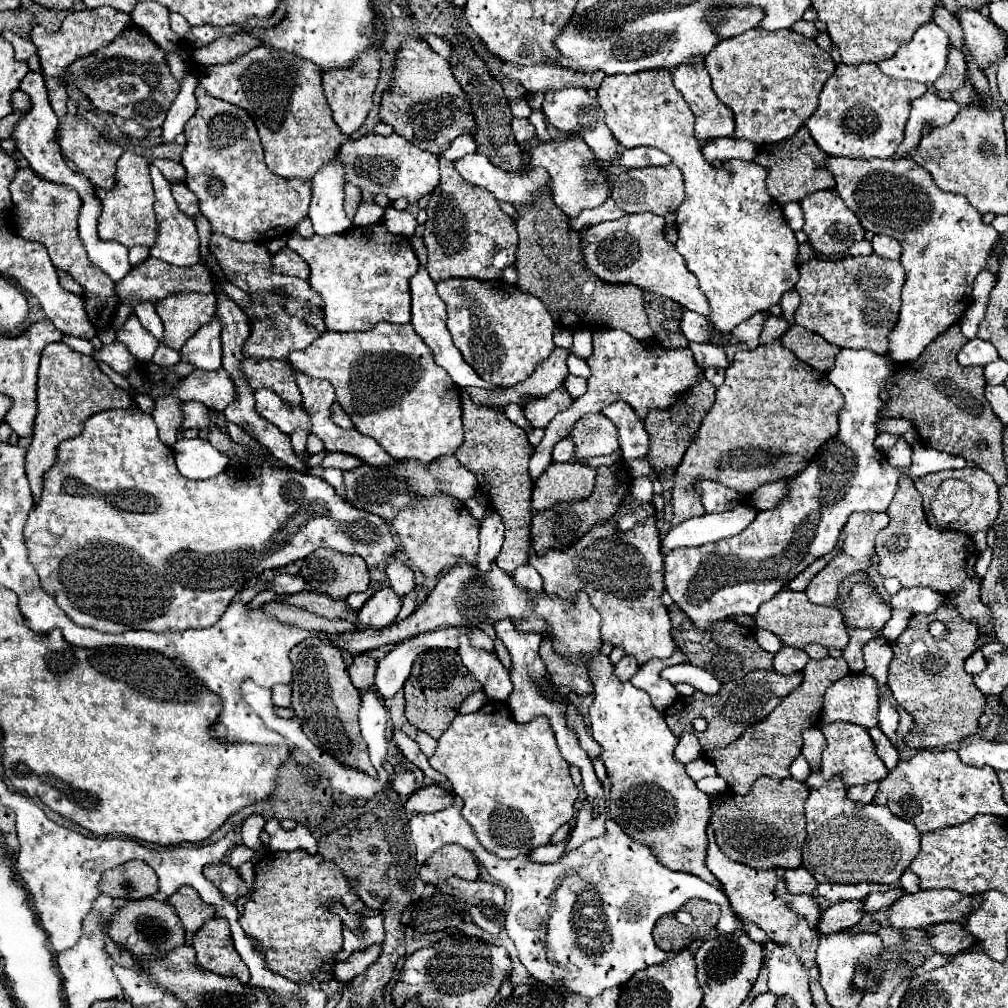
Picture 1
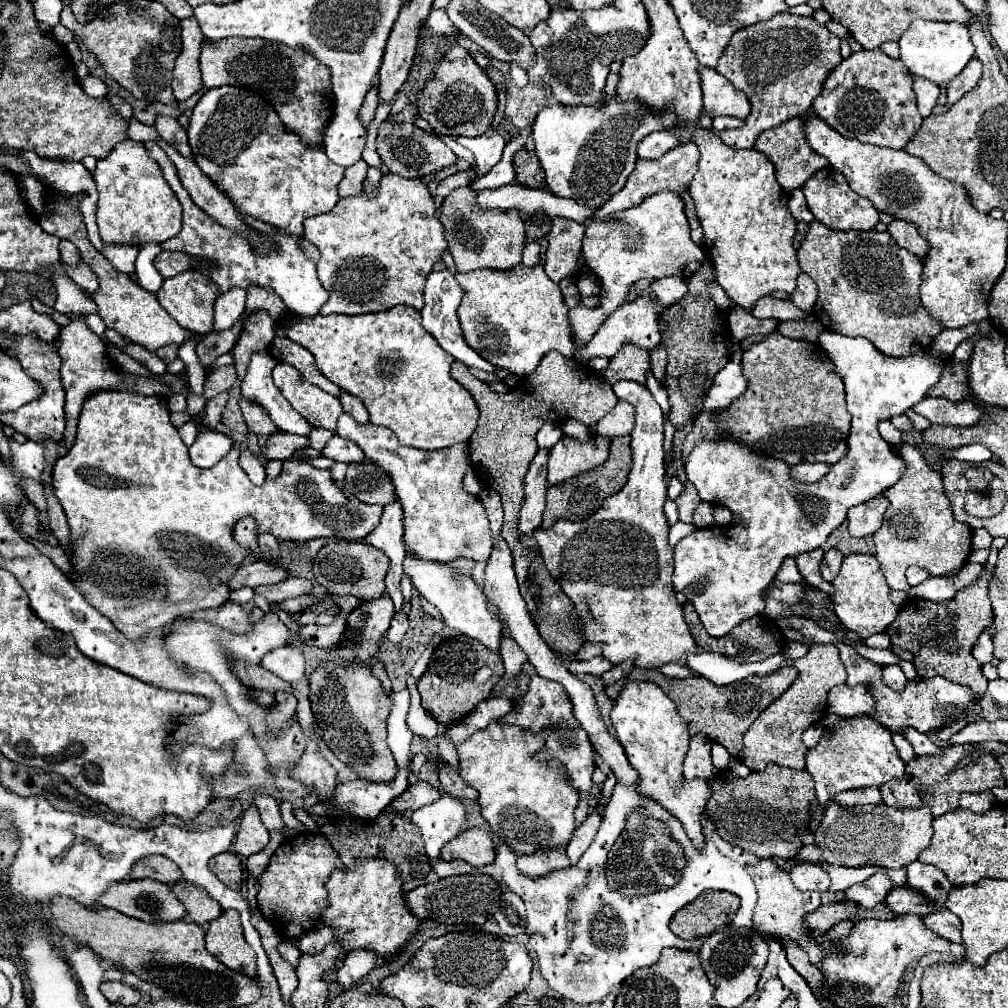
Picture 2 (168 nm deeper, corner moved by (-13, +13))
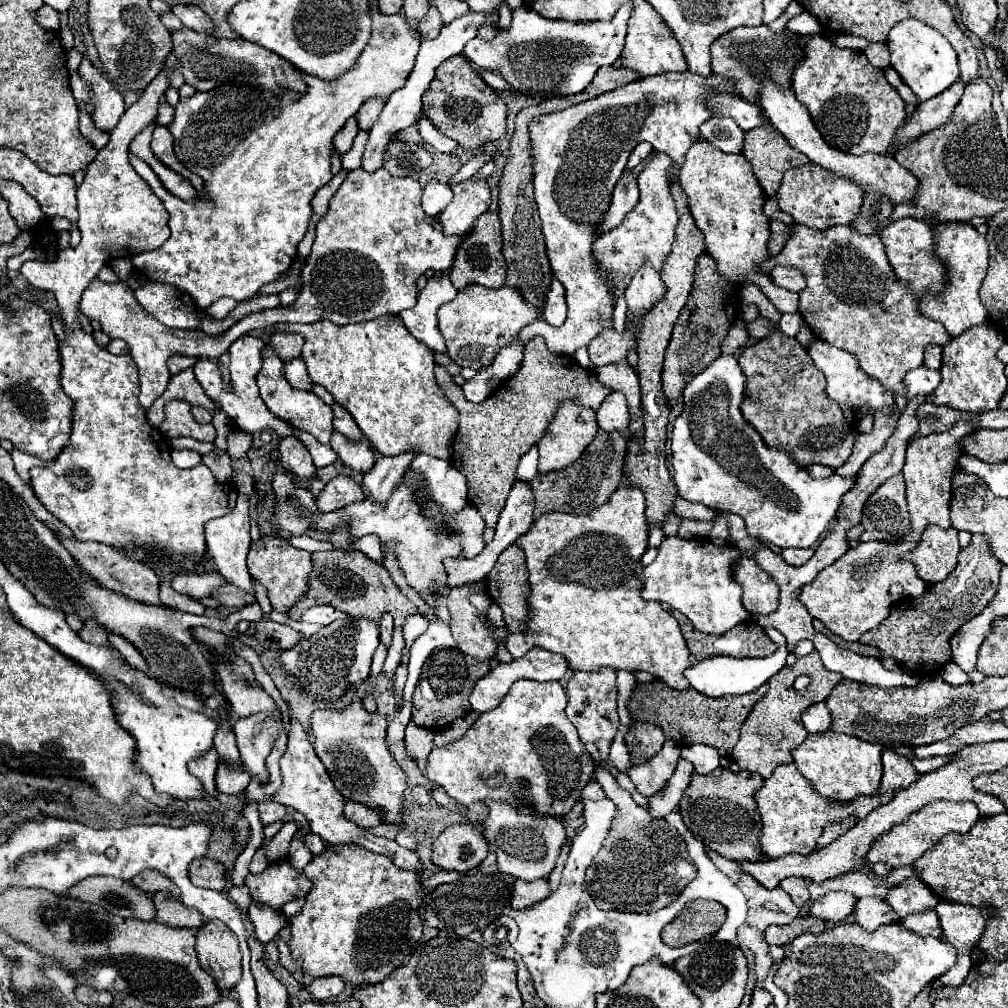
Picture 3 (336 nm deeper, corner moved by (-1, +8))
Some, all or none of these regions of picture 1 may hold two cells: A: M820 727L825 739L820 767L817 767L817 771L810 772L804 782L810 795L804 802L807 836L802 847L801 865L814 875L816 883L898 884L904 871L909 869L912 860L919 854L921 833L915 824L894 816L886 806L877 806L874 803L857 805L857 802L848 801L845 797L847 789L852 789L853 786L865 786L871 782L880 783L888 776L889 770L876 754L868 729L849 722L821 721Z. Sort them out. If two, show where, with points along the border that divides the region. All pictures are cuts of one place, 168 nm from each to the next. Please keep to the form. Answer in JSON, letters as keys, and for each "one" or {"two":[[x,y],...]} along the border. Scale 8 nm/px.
{"A":{"two":[[846,789],[838,779],[835,779],[816,789],[809,790]]}}

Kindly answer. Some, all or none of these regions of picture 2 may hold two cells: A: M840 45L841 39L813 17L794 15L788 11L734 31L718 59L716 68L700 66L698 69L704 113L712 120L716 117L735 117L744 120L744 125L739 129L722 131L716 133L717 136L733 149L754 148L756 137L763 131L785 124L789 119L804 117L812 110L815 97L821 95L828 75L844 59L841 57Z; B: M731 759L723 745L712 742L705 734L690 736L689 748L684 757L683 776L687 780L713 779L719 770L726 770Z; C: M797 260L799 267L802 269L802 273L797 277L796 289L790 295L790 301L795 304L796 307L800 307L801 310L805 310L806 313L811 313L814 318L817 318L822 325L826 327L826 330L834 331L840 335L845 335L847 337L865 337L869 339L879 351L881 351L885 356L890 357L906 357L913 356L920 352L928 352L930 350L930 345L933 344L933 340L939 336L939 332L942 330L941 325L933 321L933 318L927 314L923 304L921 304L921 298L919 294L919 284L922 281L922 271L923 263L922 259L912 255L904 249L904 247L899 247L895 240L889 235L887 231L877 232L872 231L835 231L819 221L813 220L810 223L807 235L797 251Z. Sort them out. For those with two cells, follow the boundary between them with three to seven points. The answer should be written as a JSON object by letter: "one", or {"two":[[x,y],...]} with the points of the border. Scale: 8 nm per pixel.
{"A":{"two":[[716,68],[717,71],[749,99],[750,110],[746,120]]},"B":{"two":[[712,742],[710,746],[711,761],[718,770]]},"C":{"two":[[802,272],[812,280],[817,289],[817,298],[811,312]]}}

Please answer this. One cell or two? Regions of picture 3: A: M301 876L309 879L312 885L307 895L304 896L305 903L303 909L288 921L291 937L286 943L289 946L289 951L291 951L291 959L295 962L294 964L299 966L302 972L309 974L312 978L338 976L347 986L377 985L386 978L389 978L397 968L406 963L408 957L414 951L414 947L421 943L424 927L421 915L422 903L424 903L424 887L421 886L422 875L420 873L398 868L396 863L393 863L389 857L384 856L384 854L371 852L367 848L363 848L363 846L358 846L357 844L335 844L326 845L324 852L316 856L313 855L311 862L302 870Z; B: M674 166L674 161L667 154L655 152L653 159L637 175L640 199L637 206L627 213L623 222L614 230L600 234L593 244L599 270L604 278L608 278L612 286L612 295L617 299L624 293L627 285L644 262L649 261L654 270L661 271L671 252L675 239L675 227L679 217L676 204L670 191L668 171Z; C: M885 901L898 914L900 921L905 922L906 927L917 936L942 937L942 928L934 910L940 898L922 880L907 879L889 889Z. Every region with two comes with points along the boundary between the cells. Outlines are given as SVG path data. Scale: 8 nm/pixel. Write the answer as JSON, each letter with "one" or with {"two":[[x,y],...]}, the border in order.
{"A":"one","B":"one","C":{"two":[[933,909],[924,909],[910,913],[904,919],[905,921]]}}

